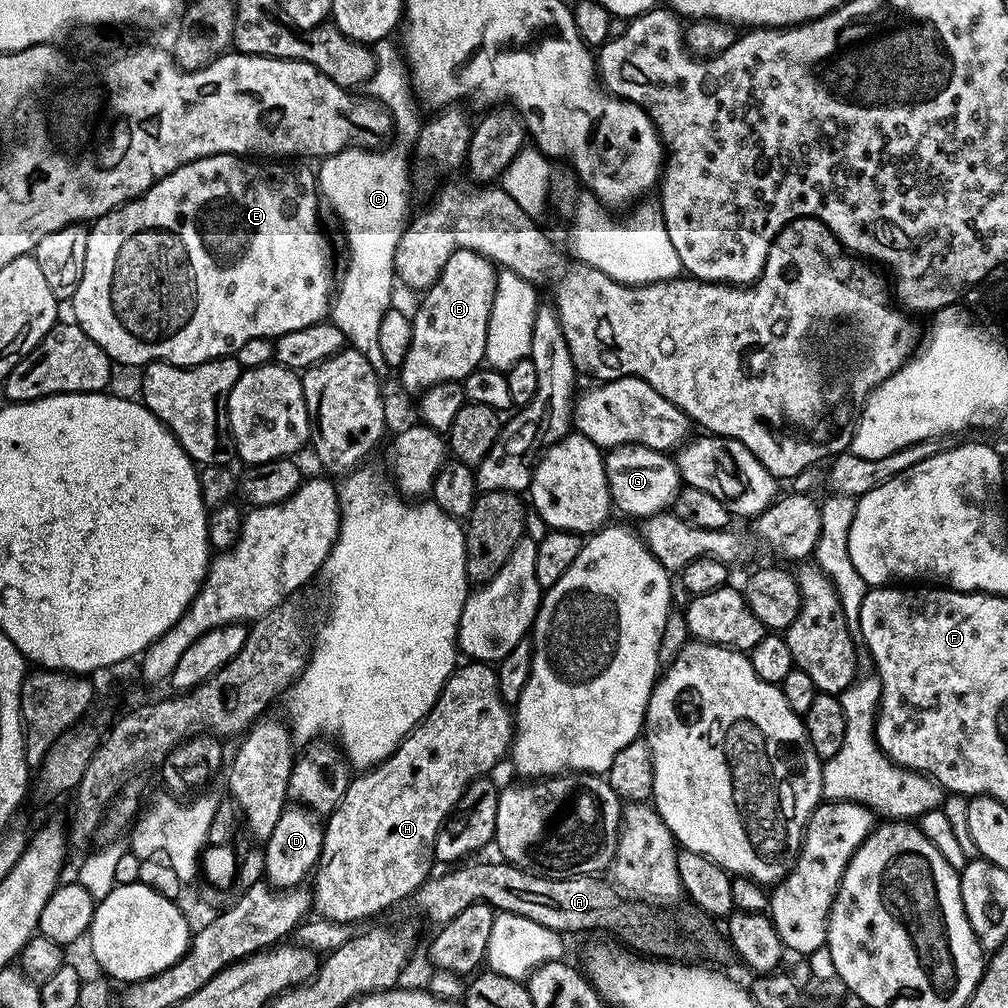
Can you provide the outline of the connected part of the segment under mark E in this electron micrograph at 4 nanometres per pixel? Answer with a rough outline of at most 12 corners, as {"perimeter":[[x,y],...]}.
{"perimeter":[[198,158],[88,228],[75,324],[189,368],[317,324],[315,171]]}

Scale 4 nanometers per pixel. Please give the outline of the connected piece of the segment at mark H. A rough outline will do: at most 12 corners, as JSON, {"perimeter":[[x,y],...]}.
{"perimeter":[[491,663],[349,779],[310,880],[352,926],[429,879],[466,786],[509,755]]}

